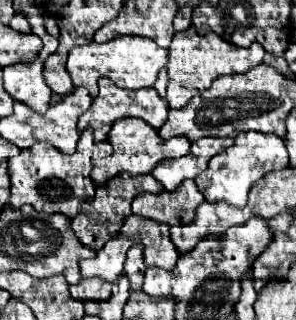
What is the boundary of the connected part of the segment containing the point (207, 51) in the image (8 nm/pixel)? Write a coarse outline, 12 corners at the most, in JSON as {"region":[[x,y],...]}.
{"region":[[193,27],[169,47],[169,107],[185,107],[219,73],[247,71],[263,46]]}

